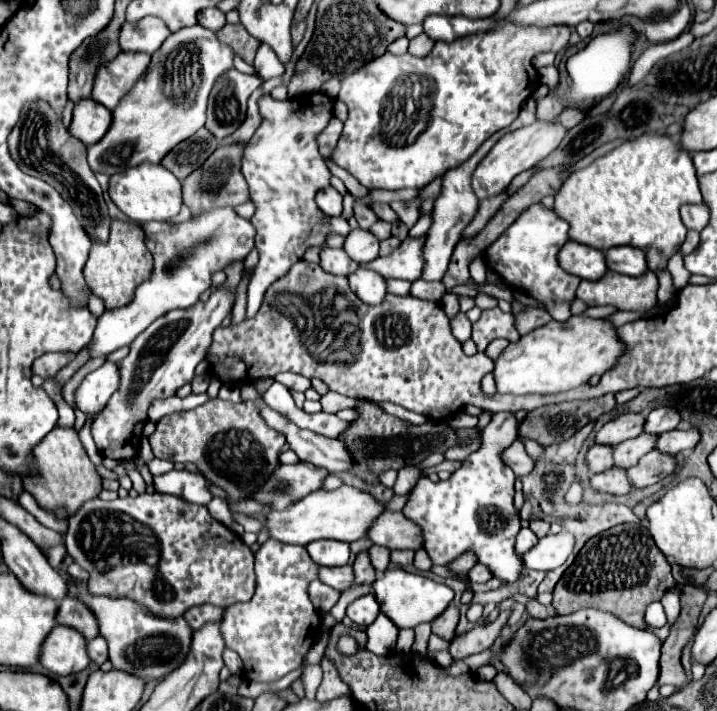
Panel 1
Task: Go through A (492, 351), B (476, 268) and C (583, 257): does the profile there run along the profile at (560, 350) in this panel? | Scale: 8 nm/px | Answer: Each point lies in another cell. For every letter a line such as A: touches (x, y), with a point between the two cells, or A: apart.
A: touches (500, 352)
B: apart
C: apart

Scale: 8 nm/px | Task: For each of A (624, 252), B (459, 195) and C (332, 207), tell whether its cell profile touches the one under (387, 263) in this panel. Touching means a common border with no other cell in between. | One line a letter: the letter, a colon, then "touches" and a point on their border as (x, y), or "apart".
A: apart
B: touches (423, 257)
C: apart

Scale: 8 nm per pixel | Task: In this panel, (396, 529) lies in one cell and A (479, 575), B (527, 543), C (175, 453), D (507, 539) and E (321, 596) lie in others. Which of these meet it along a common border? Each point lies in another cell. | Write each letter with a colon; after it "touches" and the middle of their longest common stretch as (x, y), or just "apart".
A: apart
B: apart
C: apart
D: touches (417, 524)
E: apart

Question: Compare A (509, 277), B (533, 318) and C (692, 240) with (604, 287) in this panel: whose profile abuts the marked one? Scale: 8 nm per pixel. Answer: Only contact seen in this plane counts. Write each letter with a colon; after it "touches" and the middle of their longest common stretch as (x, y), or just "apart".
A: touches (577, 287)
B: apart
C: apart

